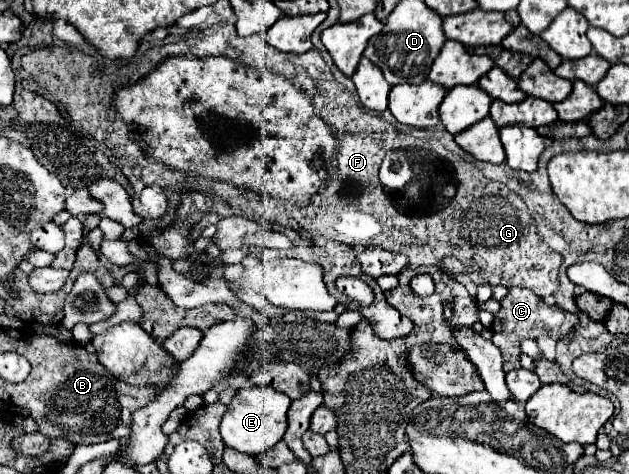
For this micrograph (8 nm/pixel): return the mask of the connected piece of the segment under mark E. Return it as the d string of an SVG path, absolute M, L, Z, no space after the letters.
M251 385L247 389L239 389L221 419L223 443L249 455L265 453L277 441L283 439L287 429L289 405L291 405L291 399L285 393L273 389L271 385Z

